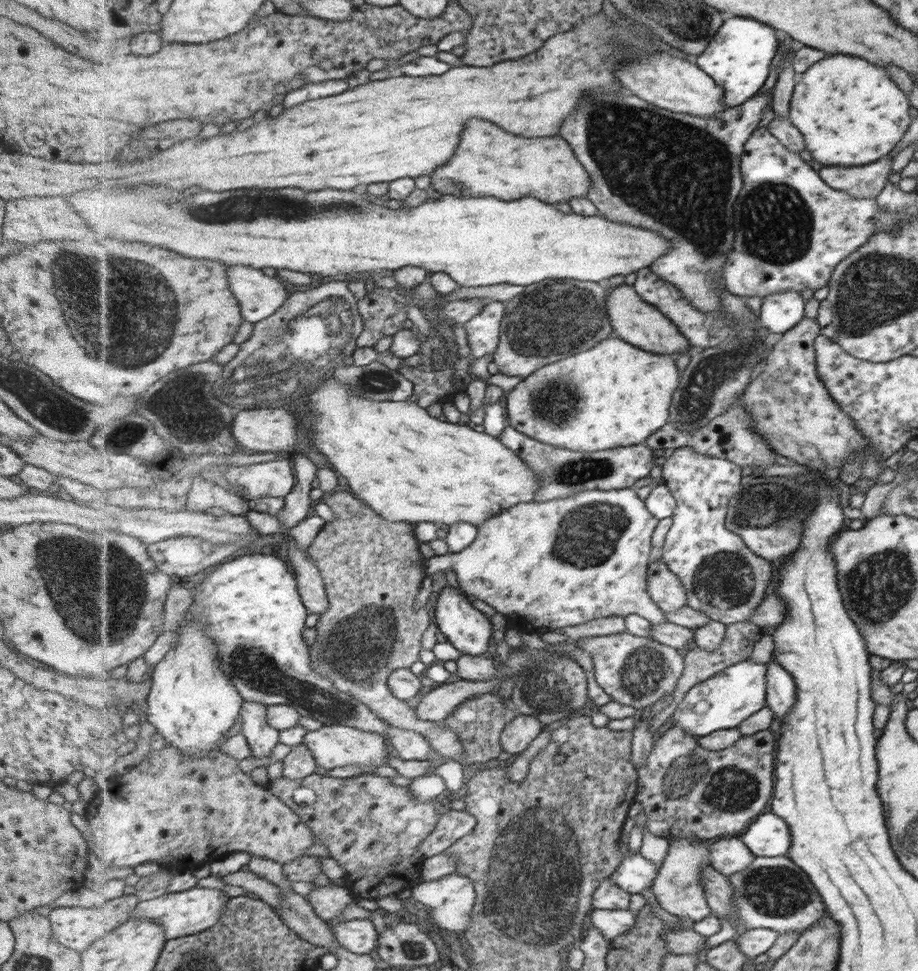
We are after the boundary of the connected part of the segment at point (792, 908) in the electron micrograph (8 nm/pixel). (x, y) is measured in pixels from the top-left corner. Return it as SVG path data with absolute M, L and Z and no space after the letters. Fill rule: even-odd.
M787 856L756 857L754 863L745 870L729 876L735 887L736 913L738 918L720 918L721 932L707 937L707 950L721 946L737 937L739 925L749 928L770 928L778 934L796 930L800 934L822 918L825 905L818 889L814 887L806 872Z

